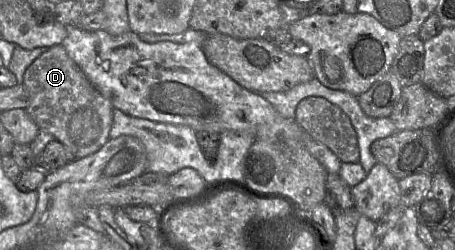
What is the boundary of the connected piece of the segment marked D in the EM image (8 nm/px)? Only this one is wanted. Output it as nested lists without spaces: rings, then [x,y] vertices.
[[[62,44],[50,47],[26,69],[23,85],[29,96],[26,111],[40,130],[52,134],[76,159],[92,155],[110,139],[113,106],[68,56]]]

